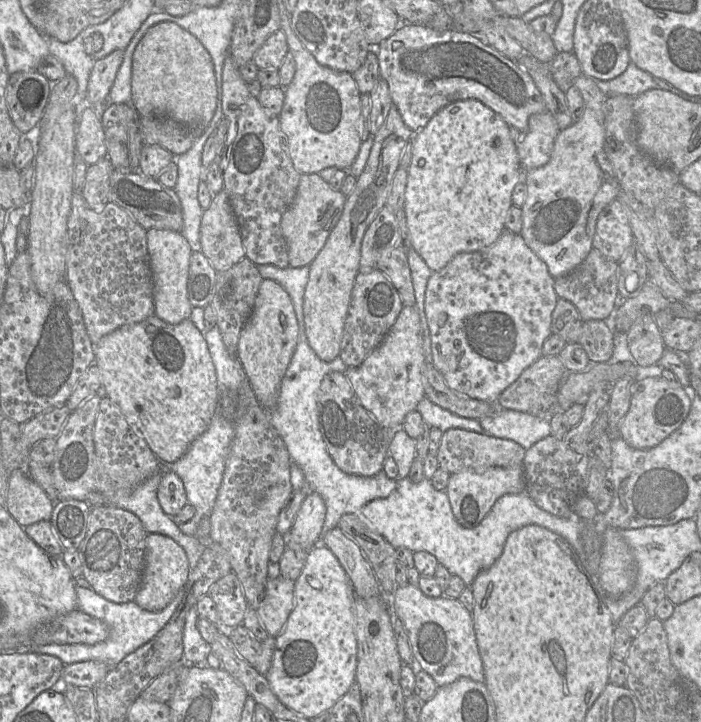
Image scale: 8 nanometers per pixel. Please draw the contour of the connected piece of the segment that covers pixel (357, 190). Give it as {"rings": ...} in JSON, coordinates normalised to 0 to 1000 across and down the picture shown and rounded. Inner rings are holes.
{"rings":[[[559,145],[545,179],[532,188],[532,201],[521,233],[509,247],[502,267],[494,276],[482,309],[441,368],[441,386],[432,418],[435,463],[442,481],[462,501],[472,501],[485,493],[502,400],[514,377],[516,332],[526,312],[552,281],[572,216],[591,186],[578,173],[568,151]]]}

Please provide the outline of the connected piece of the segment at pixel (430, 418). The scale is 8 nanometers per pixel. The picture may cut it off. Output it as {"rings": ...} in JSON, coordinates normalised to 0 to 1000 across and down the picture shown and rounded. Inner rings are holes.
{"rings":[[[608,548],[596,558],[593,568],[601,573],[608,591],[621,591],[631,598],[655,593],[679,600],[690,600],[683,582],[656,578],[616,558]]]}

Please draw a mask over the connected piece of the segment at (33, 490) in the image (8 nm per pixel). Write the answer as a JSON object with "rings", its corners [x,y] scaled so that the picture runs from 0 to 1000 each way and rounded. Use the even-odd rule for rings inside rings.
{"rings":[[[36,648],[14,654],[9,705],[31,730],[71,720],[77,697]]]}

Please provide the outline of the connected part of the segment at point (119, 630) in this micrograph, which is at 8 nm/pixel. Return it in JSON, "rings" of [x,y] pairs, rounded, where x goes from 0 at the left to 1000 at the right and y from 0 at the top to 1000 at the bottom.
{"rings":[[[107,810],[107,819],[110,824],[110,841],[120,849],[124,849],[128,853],[133,853],[141,859],[150,861],[155,868],[155,880],[153,885],[146,889],[128,893],[120,891],[103,891],[103,892],[66,892],[56,895],[44,895],[37,898],[44,898],[44,903],[70,906],[84,911],[93,921],[118,917],[126,914],[143,916],[154,921],[157,925],[168,921],[175,911],[183,906],[191,903],[198,896],[204,895],[213,889],[243,859],[247,849],[251,846],[252,841],[258,835],[262,827],[262,814],[258,814],[248,830],[230,846],[215,848],[201,842],[194,834],[185,832],[180,835],[164,835],[157,831],[150,830],[144,824],[138,823],[131,814],[120,814],[111,810]]]}

